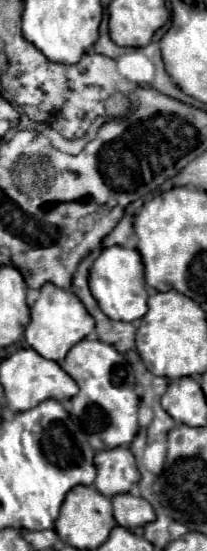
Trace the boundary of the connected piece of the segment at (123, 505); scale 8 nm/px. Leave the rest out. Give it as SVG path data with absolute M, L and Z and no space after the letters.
M117 494L111 498L111 502L113 502L113 516L117 524L123 528L137 528L155 520L151 504L141 496Z

